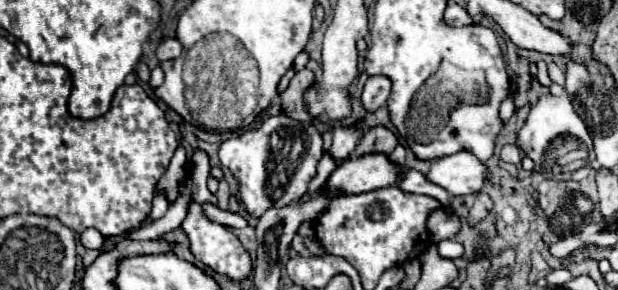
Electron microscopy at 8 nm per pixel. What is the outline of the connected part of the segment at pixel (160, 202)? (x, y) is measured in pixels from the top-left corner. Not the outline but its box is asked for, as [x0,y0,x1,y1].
[142,193,170,225]

